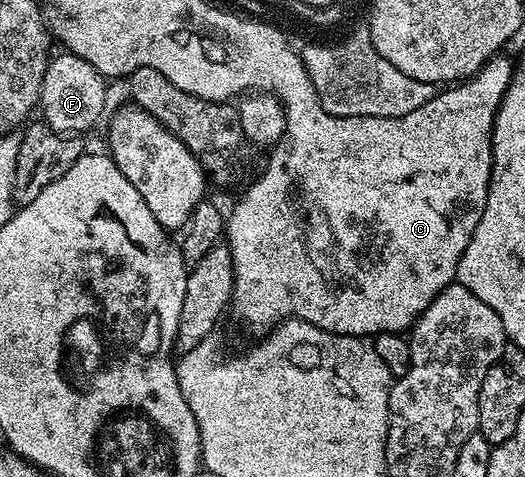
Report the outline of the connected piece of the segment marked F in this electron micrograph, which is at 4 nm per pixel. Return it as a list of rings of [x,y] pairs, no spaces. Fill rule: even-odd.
[[[69,53],[55,54],[46,65],[40,96],[41,118],[46,126],[63,135],[74,135],[94,127],[106,111],[107,80],[88,61]]]

